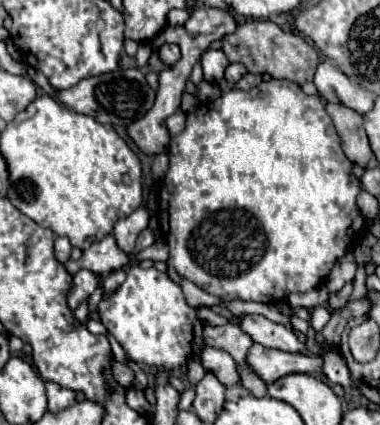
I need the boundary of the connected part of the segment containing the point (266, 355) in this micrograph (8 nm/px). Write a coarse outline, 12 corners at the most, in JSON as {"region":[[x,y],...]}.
{"region":[[254,344],[246,364],[264,384],[322,372],[322,358]]}

